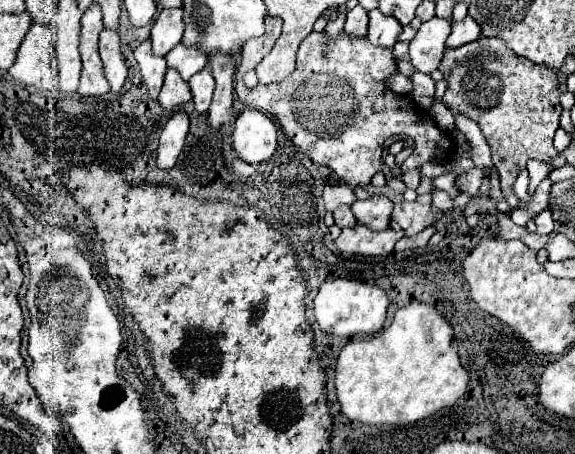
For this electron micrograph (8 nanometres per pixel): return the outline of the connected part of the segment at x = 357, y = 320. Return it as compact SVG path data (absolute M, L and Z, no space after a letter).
M336 278L334 282L324 282L314 298L314 316L322 332L340 338L354 338L354 336L372 336L380 332L386 320L388 310L388 296L382 288L366 282Z

